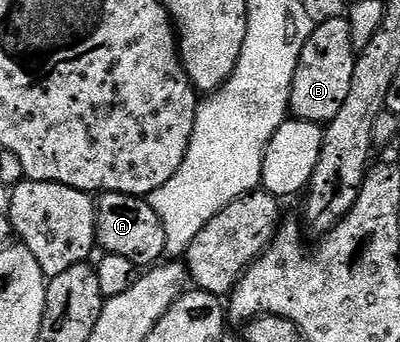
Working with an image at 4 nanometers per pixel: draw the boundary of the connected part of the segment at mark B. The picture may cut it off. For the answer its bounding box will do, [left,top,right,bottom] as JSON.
[289,16,357,126]

